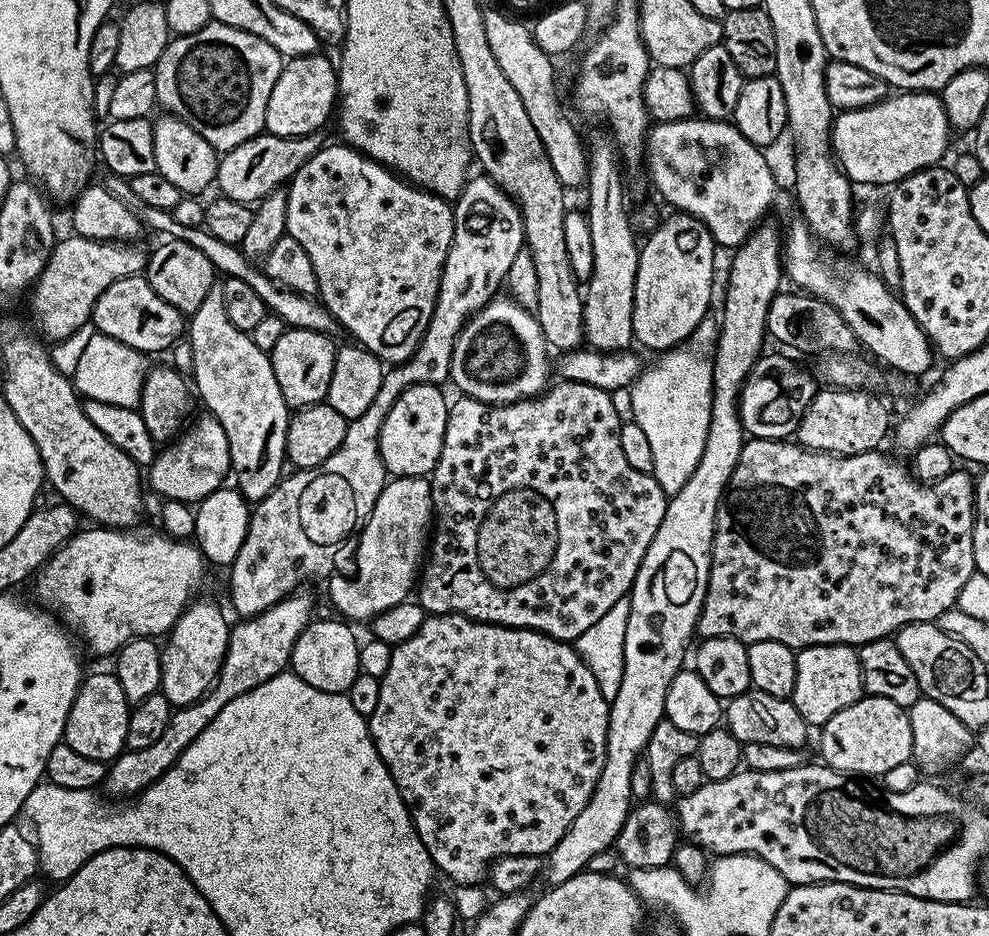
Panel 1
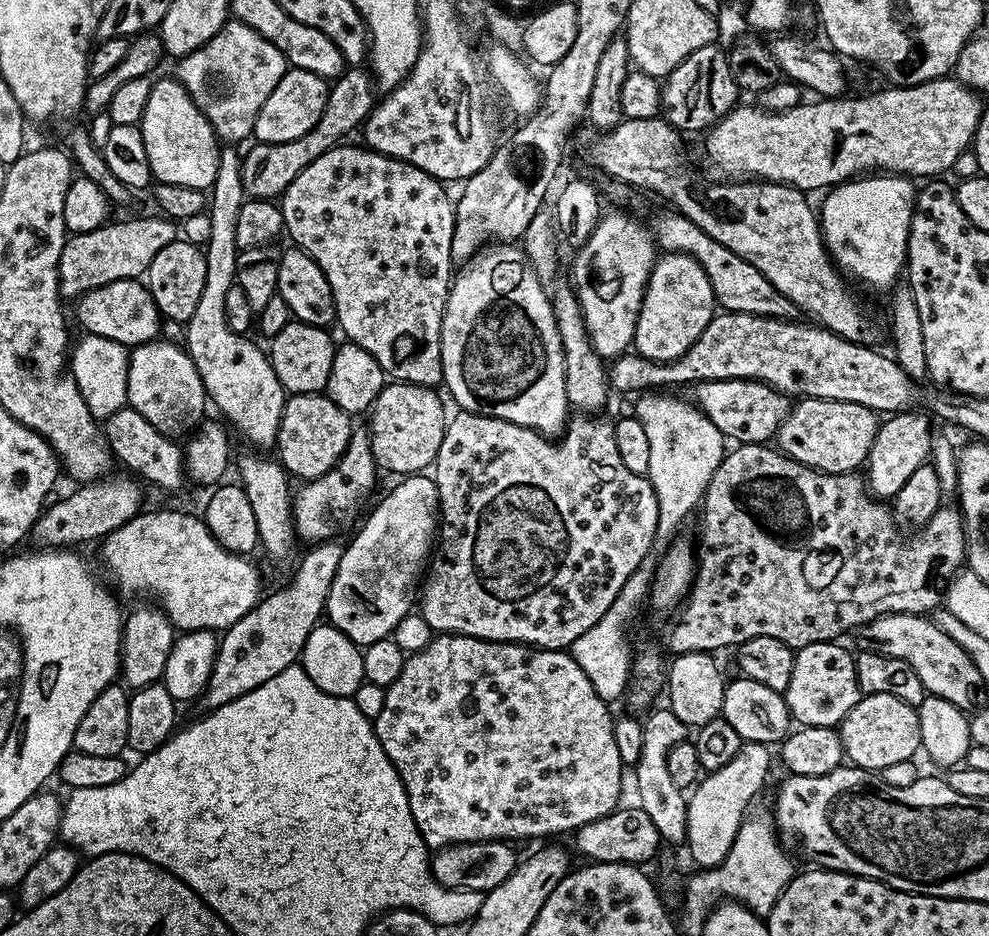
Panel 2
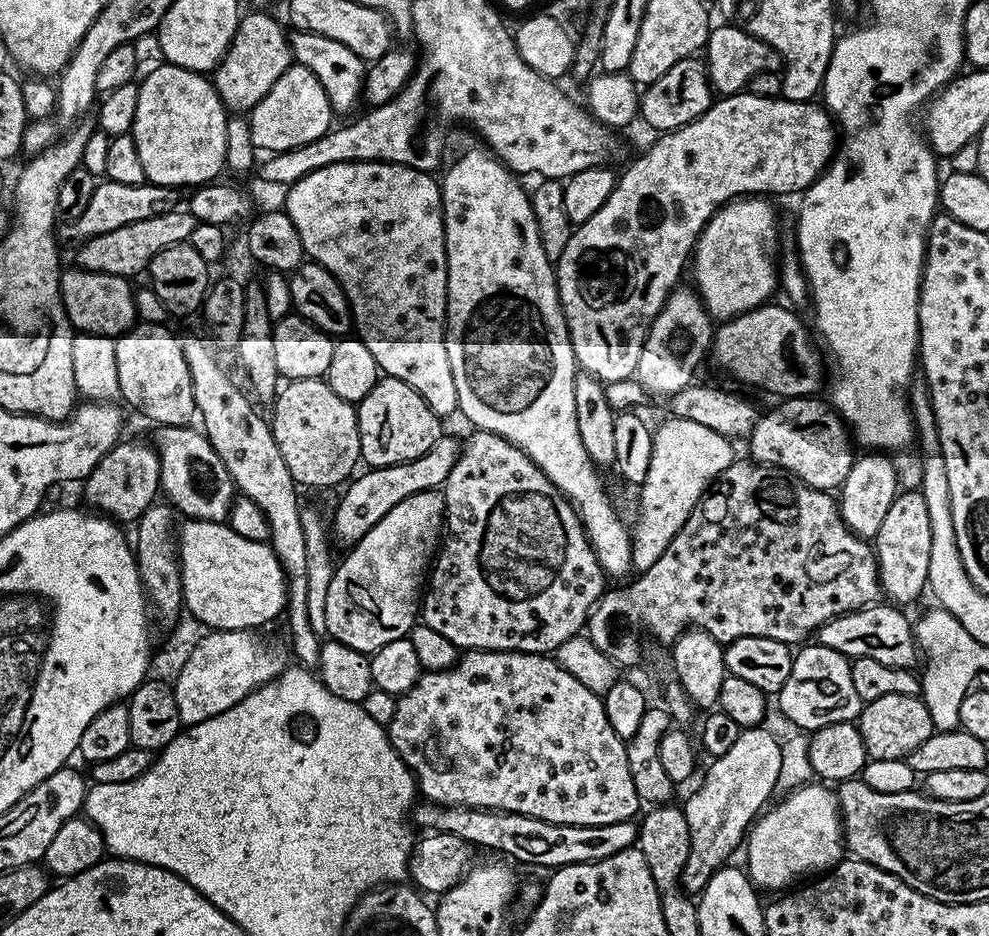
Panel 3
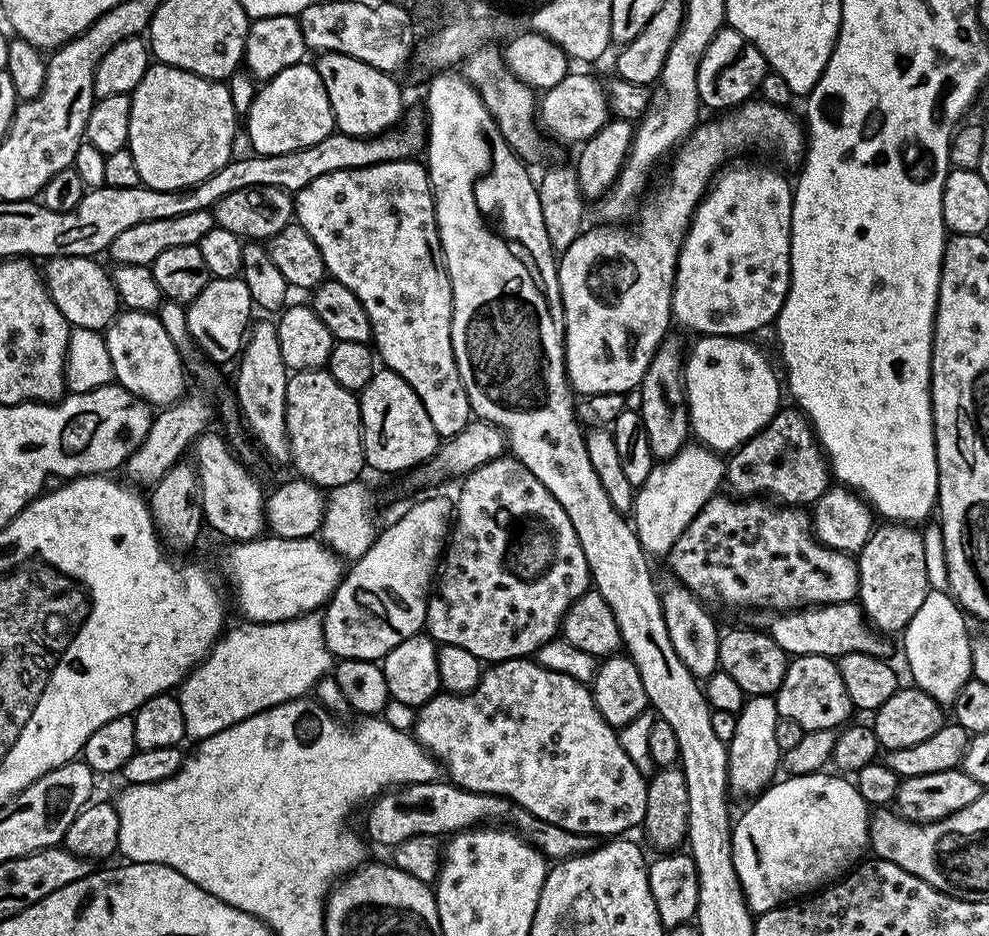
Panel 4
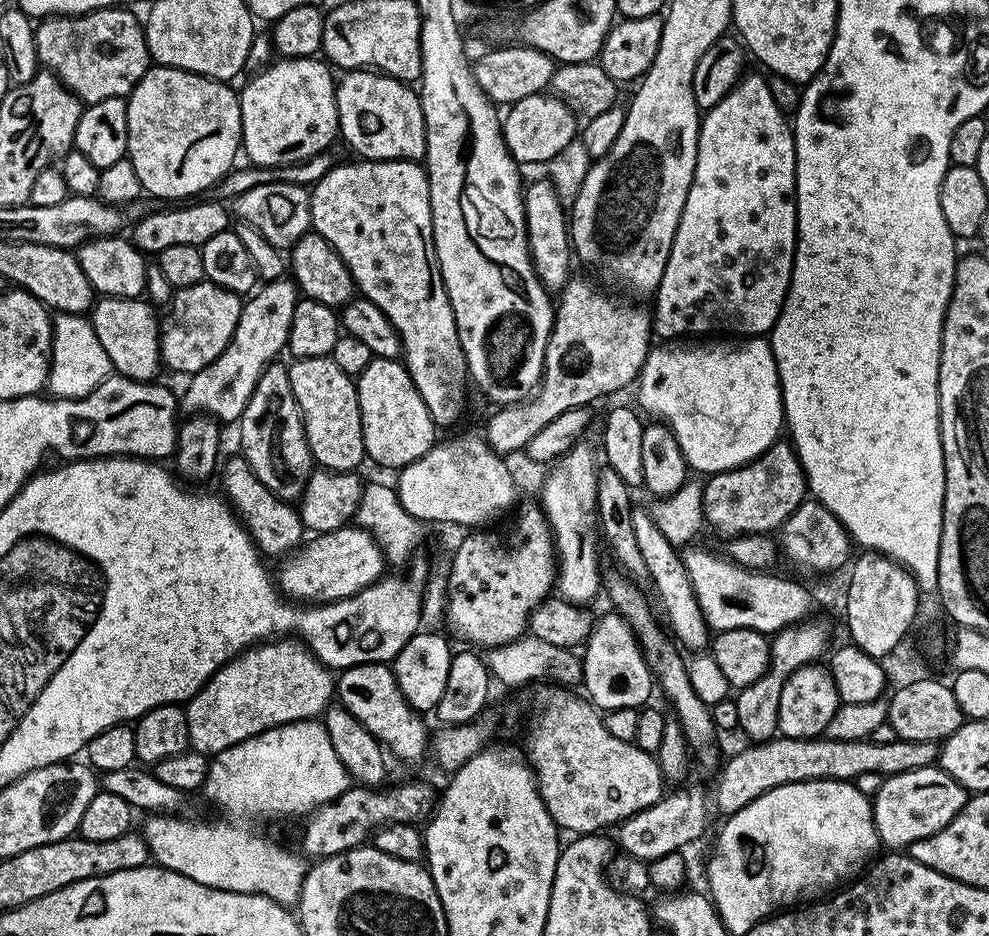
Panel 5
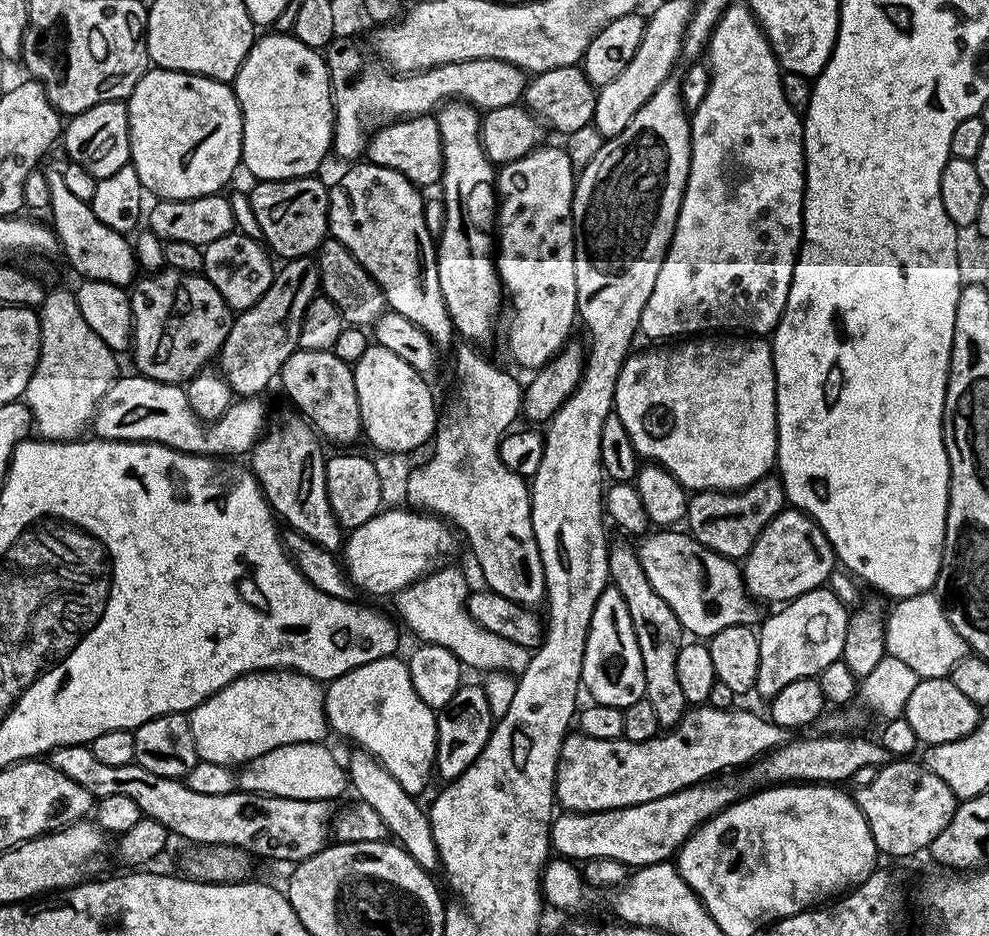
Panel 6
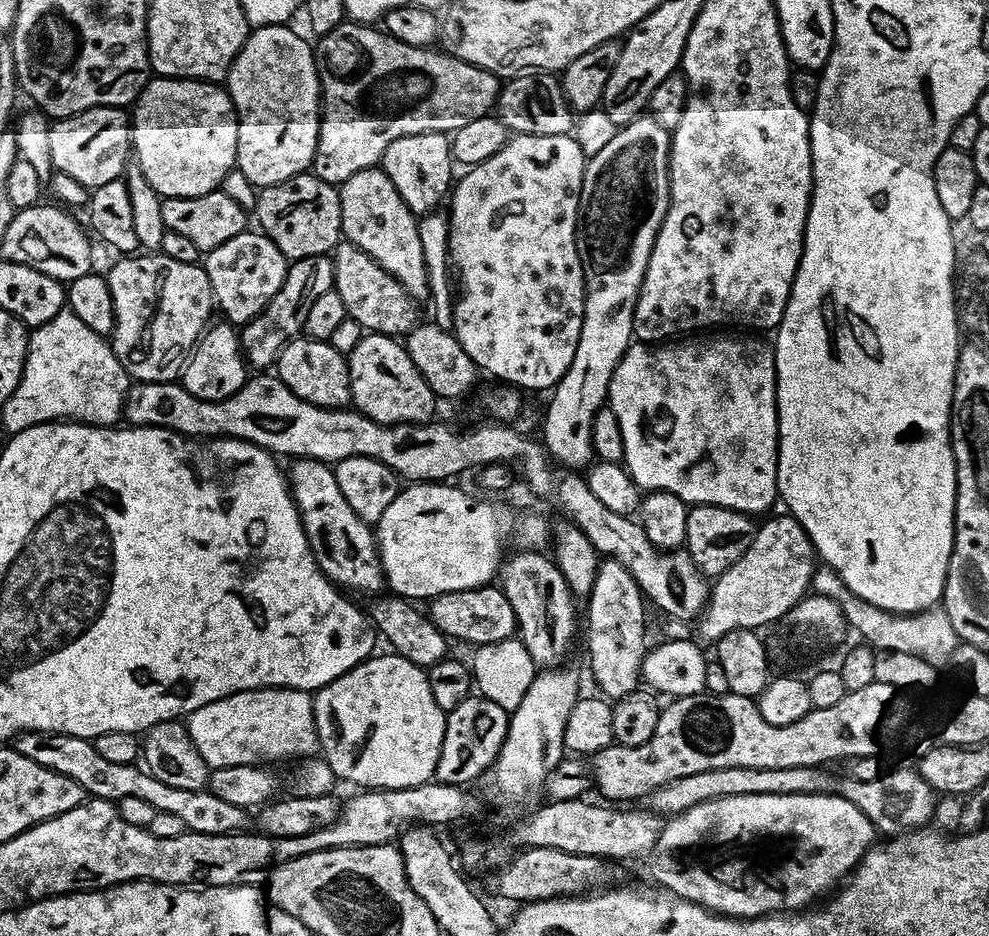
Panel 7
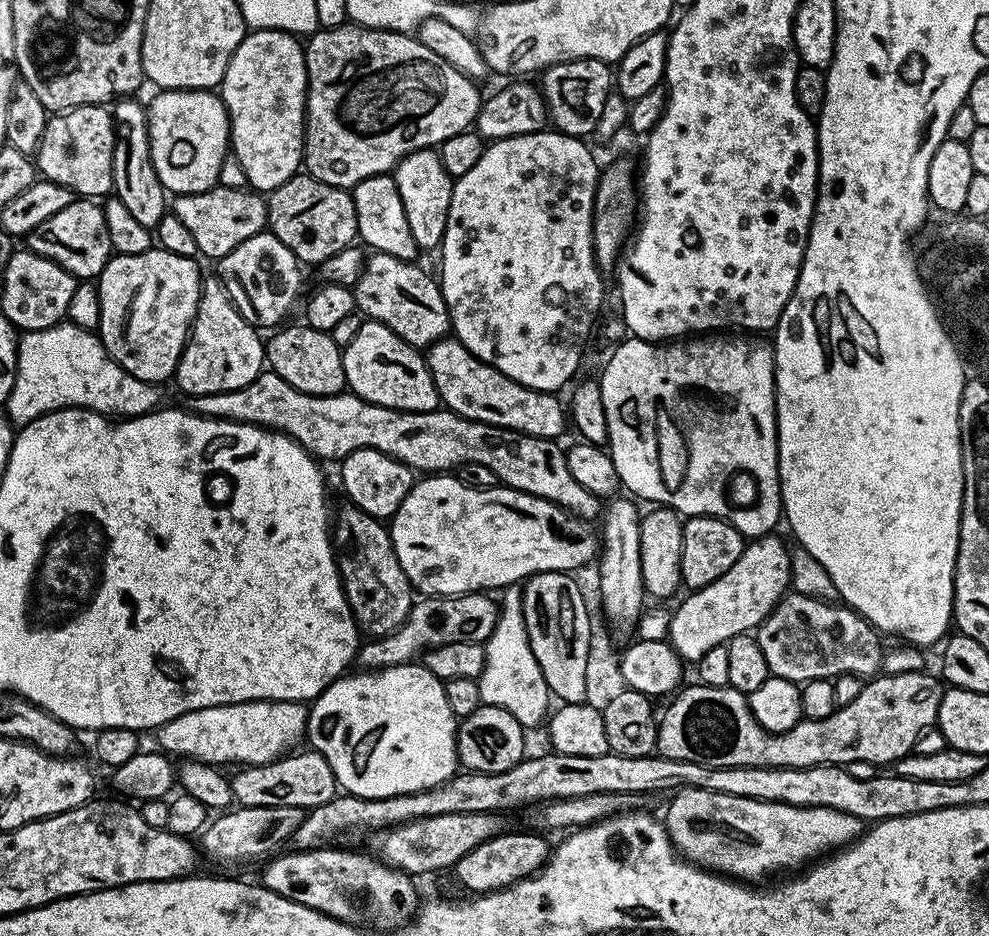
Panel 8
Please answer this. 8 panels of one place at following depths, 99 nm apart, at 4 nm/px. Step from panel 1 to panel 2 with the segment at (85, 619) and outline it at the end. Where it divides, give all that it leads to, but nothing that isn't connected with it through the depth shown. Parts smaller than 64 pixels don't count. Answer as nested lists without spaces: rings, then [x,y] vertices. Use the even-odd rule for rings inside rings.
[[[141,511],[139,516],[135,516],[130,522],[126,522],[126,526],[118,526],[118,530],[114,530],[109,536],[104,537],[100,548],[100,560],[104,563],[104,568],[108,571],[108,576],[121,588],[124,592],[149,592],[155,603],[164,609],[164,613],[168,615],[168,621],[172,623],[172,627],[181,633],[186,632],[203,632],[205,630],[225,630],[234,626],[243,615],[255,607],[258,600],[262,596],[260,591],[260,576],[256,573],[256,568],[251,564],[247,555],[240,555],[239,552],[232,552],[226,549],[216,540],[214,534],[210,532],[199,515],[191,516],[188,512],[148,512]]]

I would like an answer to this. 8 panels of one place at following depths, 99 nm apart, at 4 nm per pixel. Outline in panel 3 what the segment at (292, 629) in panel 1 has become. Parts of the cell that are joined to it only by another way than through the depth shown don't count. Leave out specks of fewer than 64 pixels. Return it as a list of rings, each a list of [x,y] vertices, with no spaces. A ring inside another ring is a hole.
[[[448,436],[441,438],[430,450],[410,463],[395,464],[390,467],[367,469],[360,476],[357,475],[346,487],[336,514],[334,528],[344,540],[351,541],[356,537],[364,537],[390,509],[398,502],[418,492],[426,492],[441,487],[459,460],[460,444]]]

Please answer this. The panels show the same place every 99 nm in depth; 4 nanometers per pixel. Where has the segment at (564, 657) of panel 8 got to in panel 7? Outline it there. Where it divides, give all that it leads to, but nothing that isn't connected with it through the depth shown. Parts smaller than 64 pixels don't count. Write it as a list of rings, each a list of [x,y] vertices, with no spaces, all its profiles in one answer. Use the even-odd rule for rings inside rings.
[[[523,549],[520,552],[508,557],[500,565],[498,573],[498,586],[506,594],[507,601],[514,609],[516,618],[517,631],[519,639],[530,651],[530,656],[535,663],[542,668],[554,668],[563,663],[563,656],[569,650],[572,644],[572,636],[576,628],[574,620],[576,614],[574,612],[575,599],[569,590],[569,584],[565,580],[565,576],[561,574],[561,570],[557,567],[553,559],[544,556],[538,550]]]

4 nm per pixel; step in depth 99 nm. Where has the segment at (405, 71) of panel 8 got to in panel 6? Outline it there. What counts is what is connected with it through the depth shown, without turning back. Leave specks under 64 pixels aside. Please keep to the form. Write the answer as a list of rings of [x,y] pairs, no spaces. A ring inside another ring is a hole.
[[[337,38],[326,49],[334,109],[331,151],[347,162],[359,161],[365,155],[368,141],[376,129],[409,116],[435,113],[442,102],[463,102],[477,110],[487,110],[520,104],[524,94],[526,73],[510,62],[463,60],[439,64],[424,72],[393,74],[379,59],[369,56],[356,42],[347,39]]]

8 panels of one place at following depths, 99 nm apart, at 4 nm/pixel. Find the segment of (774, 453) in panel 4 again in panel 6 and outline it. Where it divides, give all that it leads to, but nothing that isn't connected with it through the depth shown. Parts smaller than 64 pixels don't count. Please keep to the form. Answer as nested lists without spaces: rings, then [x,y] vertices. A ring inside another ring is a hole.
[[[769,474],[738,492],[698,492],[689,495],[686,528],[699,544],[710,551],[739,561],[748,555],[758,534],[762,534],[764,527],[785,507],[784,486],[779,475]]]

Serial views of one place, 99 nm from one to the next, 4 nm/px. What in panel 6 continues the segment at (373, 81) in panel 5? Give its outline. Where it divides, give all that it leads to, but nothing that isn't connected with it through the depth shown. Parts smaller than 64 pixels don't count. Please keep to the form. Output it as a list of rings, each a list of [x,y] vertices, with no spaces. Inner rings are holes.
[[[432,114],[409,116],[396,121],[395,124],[385,124],[383,128],[378,128],[372,133],[368,141],[366,156],[373,164],[386,166],[390,170],[398,170],[411,184],[439,185],[444,174],[444,159],[437,117]]]

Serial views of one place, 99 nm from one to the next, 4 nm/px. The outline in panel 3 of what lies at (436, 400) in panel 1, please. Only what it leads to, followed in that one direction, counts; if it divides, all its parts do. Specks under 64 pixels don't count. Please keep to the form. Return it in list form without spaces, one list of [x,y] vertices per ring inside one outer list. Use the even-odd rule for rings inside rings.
[[[384,376],[376,381],[370,394],[366,394],[366,398],[359,401],[356,417],[360,427],[360,459],[369,469],[410,463],[426,454],[442,436],[441,417],[436,415],[436,411],[422,398],[422,394],[418,394],[418,390],[393,376]]]

